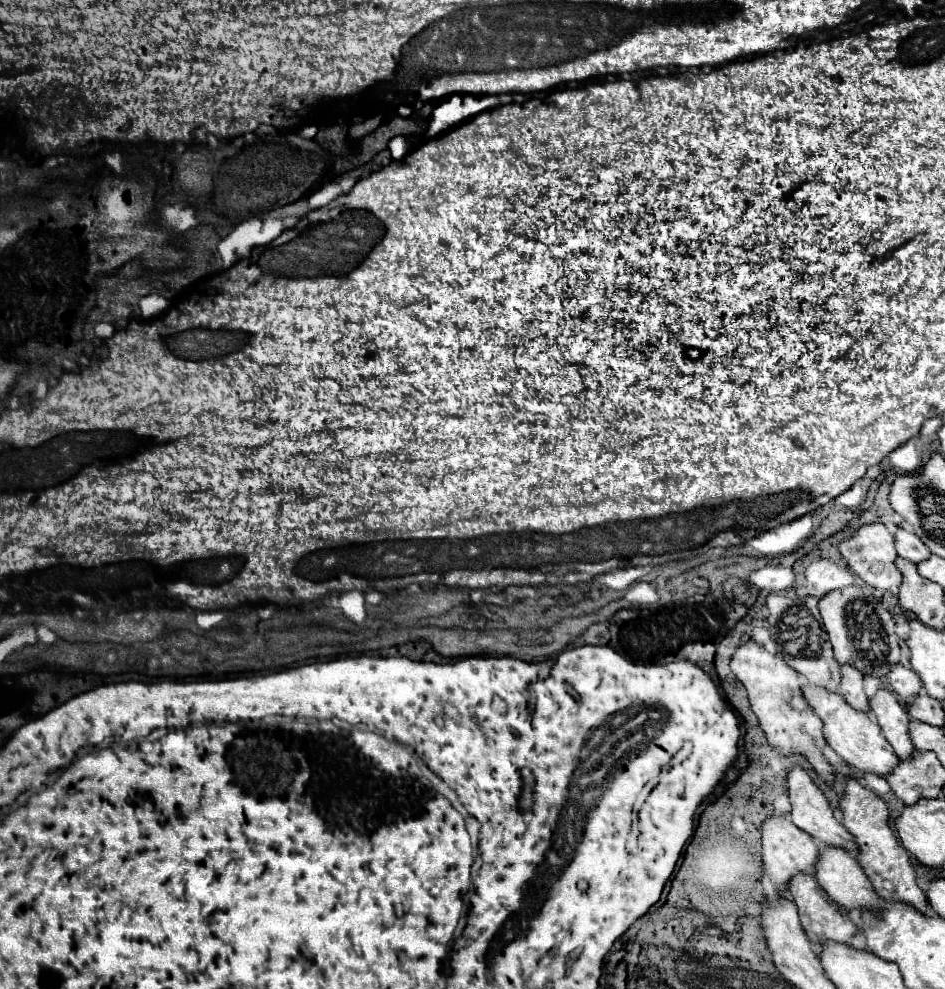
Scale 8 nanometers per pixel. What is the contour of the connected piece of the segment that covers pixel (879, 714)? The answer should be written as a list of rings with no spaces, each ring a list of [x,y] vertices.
[[[879,689],[871,699],[871,713],[875,715],[885,739],[895,749],[897,757],[901,761],[911,759],[915,747],[909,739],[909,715],[899,699],[891,691]]]

